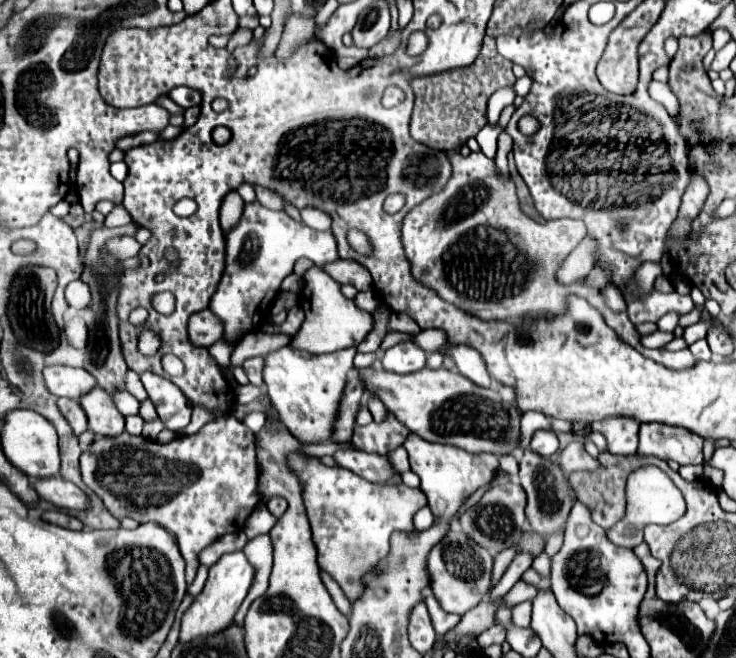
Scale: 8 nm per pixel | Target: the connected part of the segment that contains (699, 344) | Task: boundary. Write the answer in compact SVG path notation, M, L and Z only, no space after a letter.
M697 340L695 344L689 346L689 350L691 350L691 354L695 356L697 362L699 360L711 360L711 350L707 346L707 340Z

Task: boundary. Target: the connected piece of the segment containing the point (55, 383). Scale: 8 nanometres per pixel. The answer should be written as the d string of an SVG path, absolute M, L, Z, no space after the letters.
M53 364L43 368L43 380L47 390L55 396L67 396L67 398L79 398L87 394L97 382L95 378L83 370L83 368L71 368L63 364Z

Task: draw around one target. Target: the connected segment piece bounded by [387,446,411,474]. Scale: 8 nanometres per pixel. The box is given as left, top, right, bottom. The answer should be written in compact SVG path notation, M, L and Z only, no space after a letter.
M397 448L397 450L391 450L389 454L387 454L387 458L389 458L389 462L391 462L391 466L393 468L397 468L397 472L407 472L407 470L411 470L409 468L409 462L407 462L407 452L405 452L405 448Z

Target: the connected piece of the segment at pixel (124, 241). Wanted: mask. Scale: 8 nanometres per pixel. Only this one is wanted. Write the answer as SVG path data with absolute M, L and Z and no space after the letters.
M121 236L121 238L111 238L111 240L107 240L107 250L109 250L113 256L117 256L121 262L127 260L127 258L137 256L139 248L141 248L141 244L139 244L135 238L131 238L131 236Z

